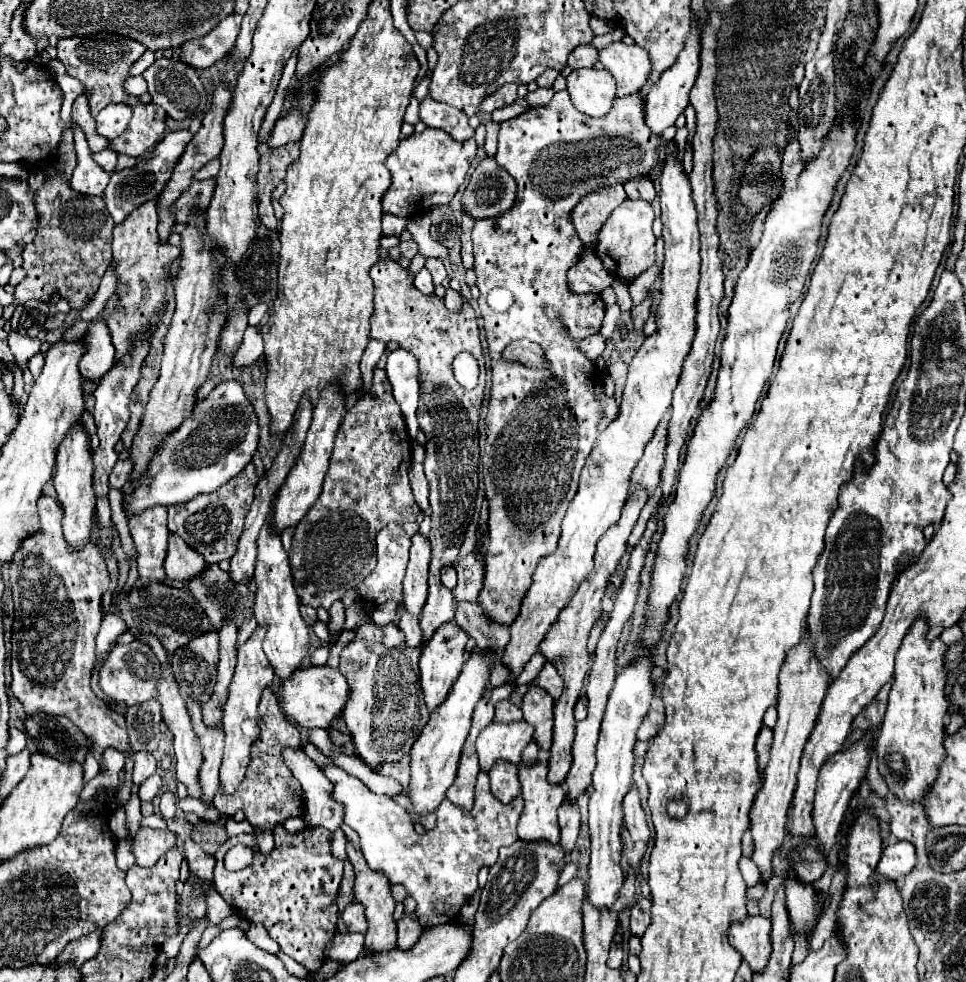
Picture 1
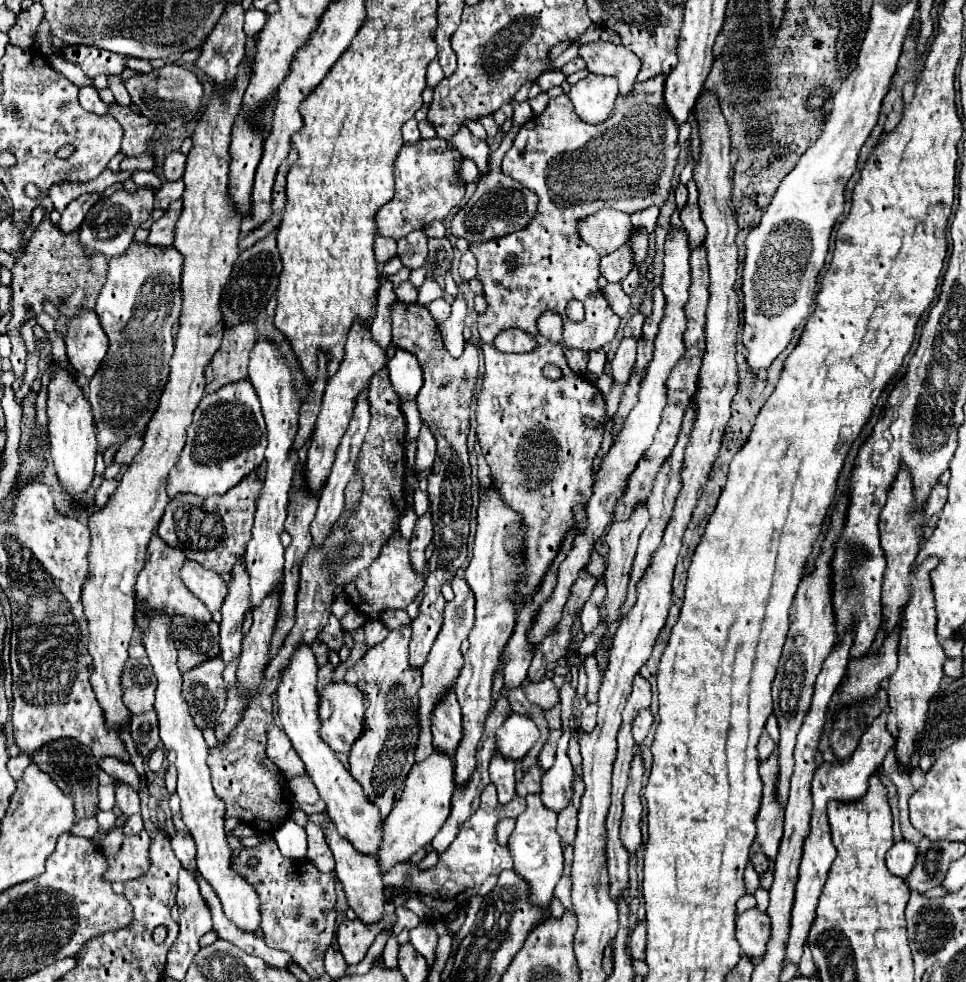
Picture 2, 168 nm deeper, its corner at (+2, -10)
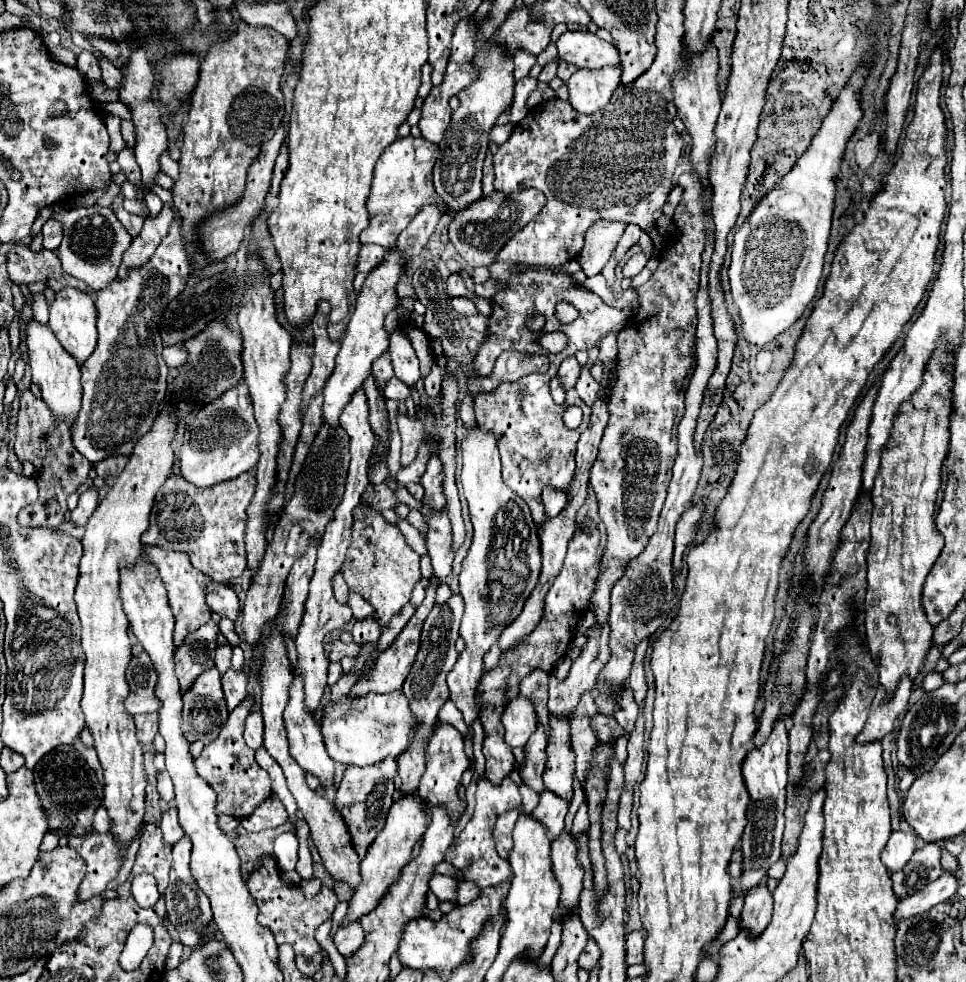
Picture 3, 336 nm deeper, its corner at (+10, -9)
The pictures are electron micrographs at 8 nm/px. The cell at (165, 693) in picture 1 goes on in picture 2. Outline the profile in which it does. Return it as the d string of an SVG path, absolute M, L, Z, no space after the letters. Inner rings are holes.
M156 614L150 618L150 626L144 632L144 648L148 652L150 664L154 668L158 688L156 688L156 702L154 710L158 714L158 724L160 724L160 738L164 742L166 750L176 752L176 770L178 770L178 796L182 800L182 820L188 826L198 854L198 870L206 882L214 888L218 894L224 914L242 930L254 932L260 928L260 910L258 910L258 894L254 888L240 876L236 874L230 866L230 846L226 842L224 834L224 802L214 794L212 790L212 780L210 780L210 768L206 764L210 748L206 746L206 740L202 736L202 730L194 724L188 704L182 696L182 674L176 666L178 650L174 646L174 640L170 636L170 618L164 614Z

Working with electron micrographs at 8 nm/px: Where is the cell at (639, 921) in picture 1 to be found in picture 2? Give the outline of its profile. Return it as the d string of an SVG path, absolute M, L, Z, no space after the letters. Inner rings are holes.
M640 922L640 924L632 930L630 940L628 940L630 956L636 958L636 960L644 960L644 946L646 946L646 924Z

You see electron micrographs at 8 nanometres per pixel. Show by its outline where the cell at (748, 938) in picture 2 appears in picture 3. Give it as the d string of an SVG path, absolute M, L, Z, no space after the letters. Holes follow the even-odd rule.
M760 883L752 887L746 895L740 929L748 929L750 933L760 935L768 927L770 917L772 917L772 893L768 891L766 883Z

